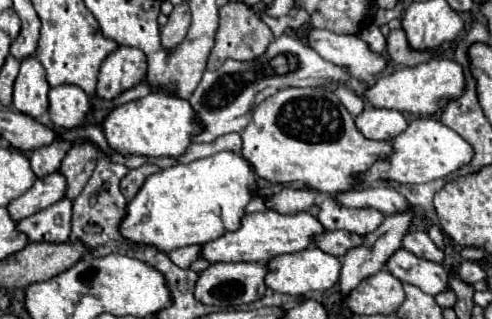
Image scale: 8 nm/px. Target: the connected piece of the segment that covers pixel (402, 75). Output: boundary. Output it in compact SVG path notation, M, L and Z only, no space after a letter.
M436 57L436 59L430 59L428 63L406 67L396 73L380 77L376 85L366 89L366 97L374 107L396 109L402 113L406 111L418 117L432 117L440 109L444 109L444 105L448 105L450 101L460 99L464 89L466 89L466 77L464 77L462 65L450 57Z

